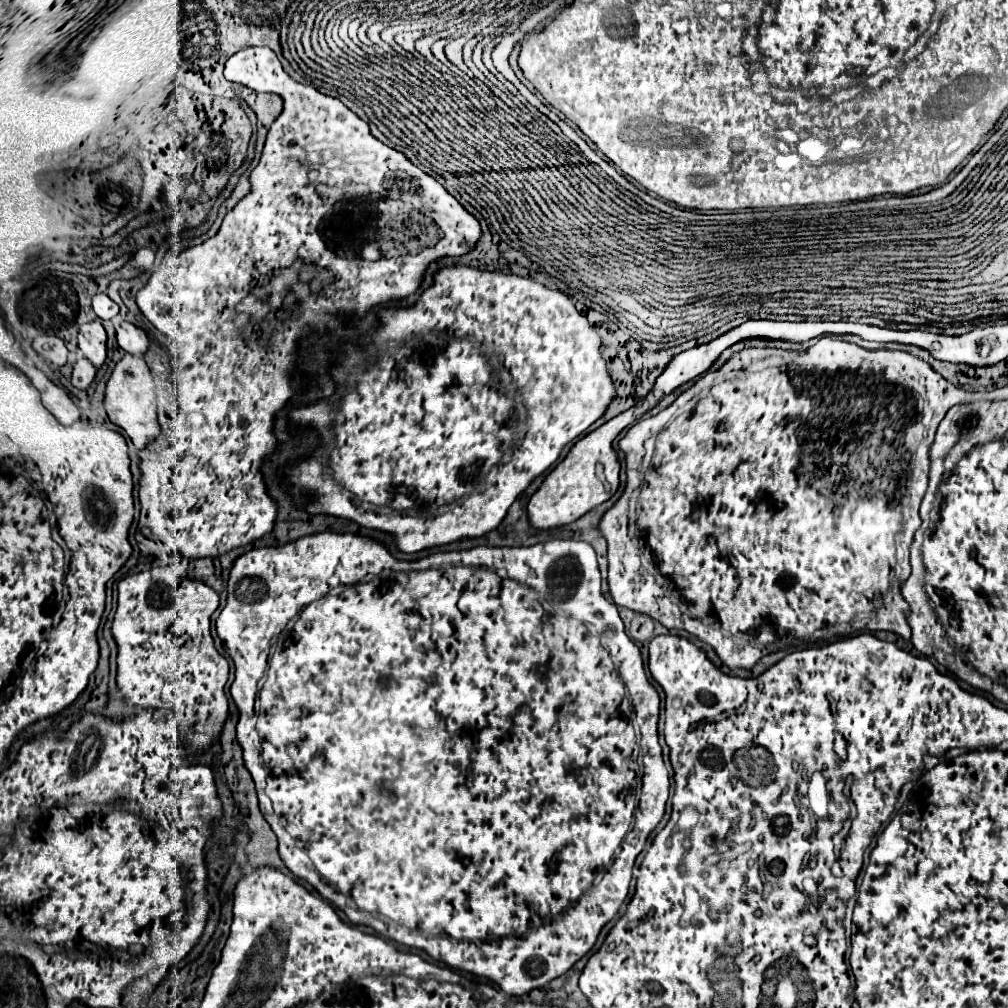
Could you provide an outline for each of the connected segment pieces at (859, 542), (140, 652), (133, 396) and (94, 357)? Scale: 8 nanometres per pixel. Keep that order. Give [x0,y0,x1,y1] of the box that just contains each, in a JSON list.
[[600,337,977,669],[112,567,228,753],[104,353,160,449],[78,321,106,367]]

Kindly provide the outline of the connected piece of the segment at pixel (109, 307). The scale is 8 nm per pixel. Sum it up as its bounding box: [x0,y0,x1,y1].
[92,293,118,319]

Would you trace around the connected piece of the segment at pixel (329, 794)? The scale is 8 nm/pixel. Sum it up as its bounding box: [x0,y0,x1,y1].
[216,531,670,997]

